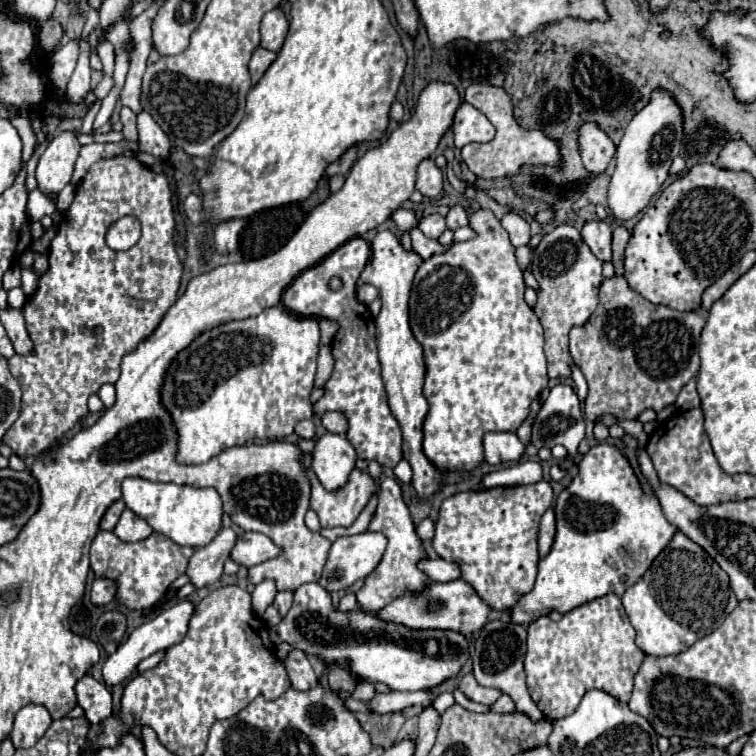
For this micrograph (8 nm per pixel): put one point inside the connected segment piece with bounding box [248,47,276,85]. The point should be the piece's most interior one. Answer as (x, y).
(261, 58)

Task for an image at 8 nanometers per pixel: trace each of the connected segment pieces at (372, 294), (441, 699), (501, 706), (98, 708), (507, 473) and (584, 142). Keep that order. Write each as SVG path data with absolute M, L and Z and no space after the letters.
M364 283L364 285L360 285L360 287L358 287L358 299L360 299L362 303L370 305L376 297L378 297L378 291L376 291L376 287L374 287L374 285Z
M446 691L446 693L440 693L438 699L432 703L432 707L434 707L440 715L442 715L448 707L452 707L452 705L454 705L454 697L452 697L452 693L448 693L448 691Z
M502 695L502 697L492 705L492 711L494 711L494 713L514 713L514 711L516 711L516 705L514 705L514 701L512 701L508 695Z
M84 675L82 679L78 679L74 691L78 697L78 705L86 711L86 719L90 723L96 725L112 715L112 695L92 675Z
M532 459L494 471L482 479L486 487L518 487L518 485L530 485L538 481L542 481L542 465Z
M584 123L580 127L580 153L584 167L590 175L600 175L606 171L610 159L616 153L616 145L604 131L596 127L596 123Z

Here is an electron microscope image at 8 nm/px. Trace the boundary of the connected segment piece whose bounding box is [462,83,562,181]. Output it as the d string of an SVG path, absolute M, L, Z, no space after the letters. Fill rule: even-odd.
M476 83L466 89L464 99L480 109L490 123L496 127L496 135L488 143L468 143L466 145L466 157L462 157L468 165L468 169L486 181L496 181L496 179L506 179L514 177L520 167L524 165L550 165L560 169L562 167L562 155L560 155L560 145L556 139L546 137L540 129L524 129L518 125L518 121L512 115L512 105L510 105L510 95L502 87L494 87L488 83Z

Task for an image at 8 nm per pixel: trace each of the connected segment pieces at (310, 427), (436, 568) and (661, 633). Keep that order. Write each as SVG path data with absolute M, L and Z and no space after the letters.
M310 419L298 421L294 427L294 433L298 433L302 439L314 439L314 423Z
M424 559L424 561L420 561L420 569L436 583L456 581L462 575L458 563L450 563L444 559Z
M676 531L672 541L662 549L662 553L654 559L654 563L648 567L648 571L626 589L622 595L624 611L636 629L636 645L646 655L676 655L686 651L690 645L694 645L704 635L716 631L724 619L736 609L738 599L730 589L728 575L720 569L720 565L692 539L688 539L684 533Z

